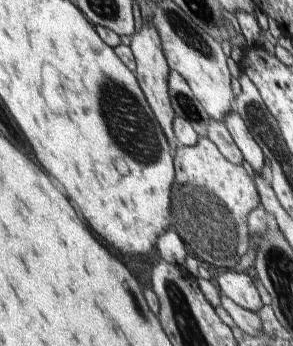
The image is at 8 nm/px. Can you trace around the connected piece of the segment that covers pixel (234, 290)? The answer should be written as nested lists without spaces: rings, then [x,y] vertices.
[[[235,270],[222,272],[218,280],[213,280],[221,293],[226,294],[238,306],[257,313],[262,307],[260,293],[255,284],[255,276],[250,273],[237,273]]]

